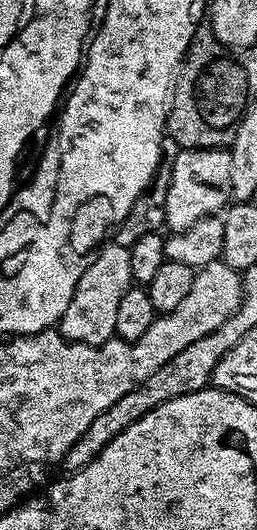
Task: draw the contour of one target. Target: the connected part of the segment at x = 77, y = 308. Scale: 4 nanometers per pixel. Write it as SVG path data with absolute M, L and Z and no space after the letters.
M114 243L105 244L93 256L86 271L82 271L82 279L78 279L74 296L70 298L66 311L62 311L58 322L58 331L67 341L77 341L83 345L105 345L116 337L114 323L118 316L118 306L122 303L122 295L126 295L126 291L134 285L128 250Z

